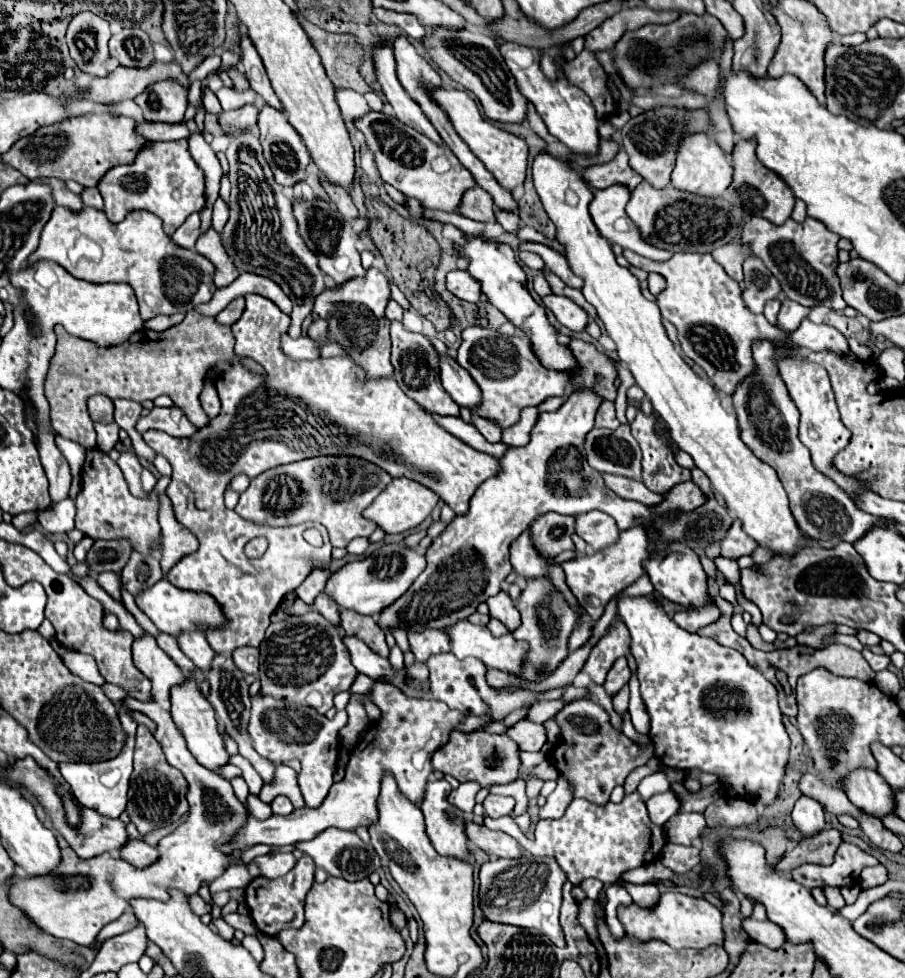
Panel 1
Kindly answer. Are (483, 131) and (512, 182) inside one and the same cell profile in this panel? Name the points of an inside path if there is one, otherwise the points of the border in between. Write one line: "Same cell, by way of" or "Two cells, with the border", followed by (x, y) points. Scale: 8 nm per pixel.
Same cell, by way of (483, 155)

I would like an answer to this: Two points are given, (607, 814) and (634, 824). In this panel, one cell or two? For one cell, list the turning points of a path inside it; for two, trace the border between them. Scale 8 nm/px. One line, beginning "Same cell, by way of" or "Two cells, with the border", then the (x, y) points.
Same cell, by way of (621, 827)

